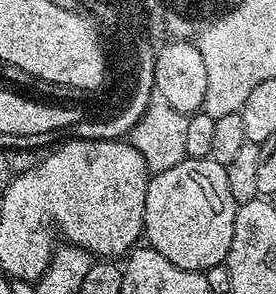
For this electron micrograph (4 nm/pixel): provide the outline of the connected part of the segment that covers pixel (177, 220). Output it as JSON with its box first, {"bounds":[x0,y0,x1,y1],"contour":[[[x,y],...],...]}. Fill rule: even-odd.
{"bounds":[144,158,238,273],"contour":[[[187,158],[176,166],[151,175],[148,194],[144,198],[144,236],[149,247],[164,254],[168,262],[189,272],[205,273],[207,268],[223,263],[230,253],[232,226],[237,213],[238,205],[232,198],[232,186],[228,186],[226,165],[218,164],[213,158]]]}

